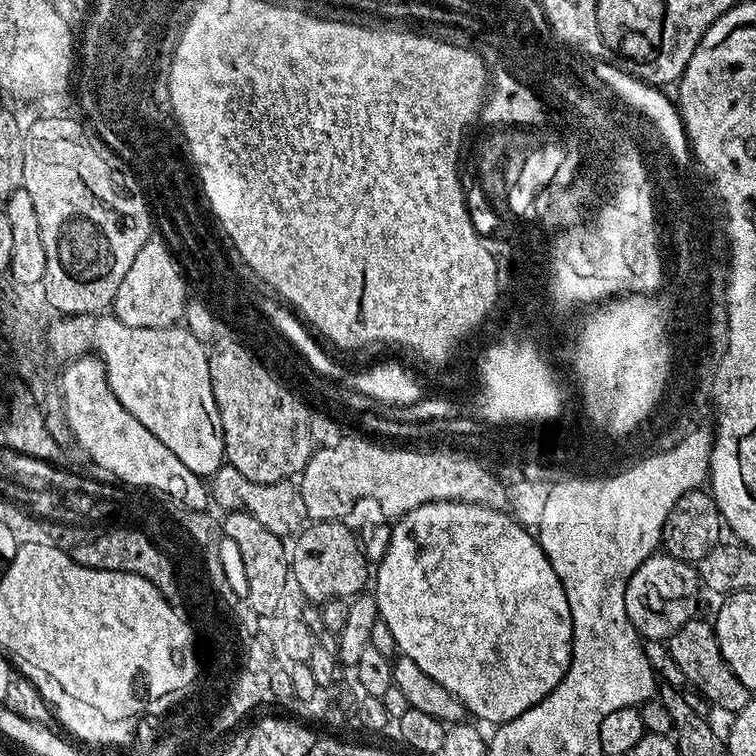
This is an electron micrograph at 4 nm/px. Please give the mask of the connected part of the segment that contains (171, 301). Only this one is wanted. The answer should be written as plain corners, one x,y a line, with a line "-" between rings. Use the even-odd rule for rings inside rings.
153,238
142,246
142,250
138,250
138,258
134,258
126,278
122,278
122,286
118,286
111,311
126,326
170,328
184,319
184,309
190,299
188,288
189,281
173,256
171,247
163,239

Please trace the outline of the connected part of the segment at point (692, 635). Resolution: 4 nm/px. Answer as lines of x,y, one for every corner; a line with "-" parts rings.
699,618
688,620
666,641
666,652
673,656
678,669
682,670
685,681
693,684
695,691
706,699
709,705
721,708
727,714
741,712
750,698
750,690
737,678
726,662
718,646
716,629

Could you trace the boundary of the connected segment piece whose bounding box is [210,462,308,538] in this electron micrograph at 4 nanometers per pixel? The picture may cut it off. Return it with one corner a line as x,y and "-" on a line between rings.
227,462
221,464
216,475
211,477
210,500
213,505
217,504
218,507
224,508
225,513
250,513
254,518
258,518
258,522
262,522
262,526
266,526
266,530
270,530
270,534
281,538
295,537
308,520
304,495
295,483
288,480
277,484
250,482
250,478
238,474
238,470
234,470
234,466

